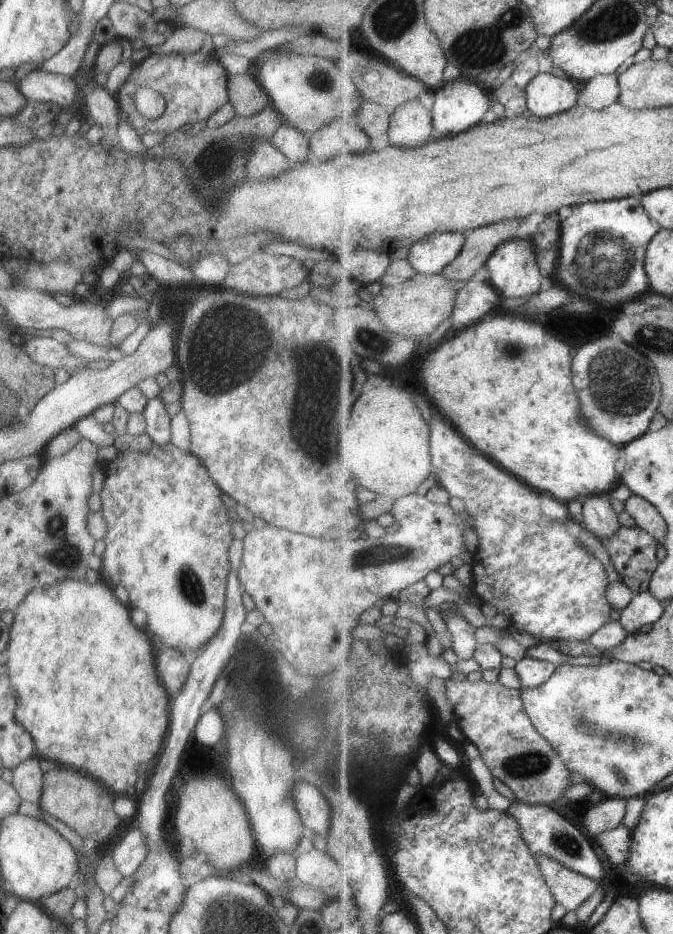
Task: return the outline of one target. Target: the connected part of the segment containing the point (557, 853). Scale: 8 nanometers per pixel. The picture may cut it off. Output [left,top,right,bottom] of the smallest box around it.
[508,801,605,882]

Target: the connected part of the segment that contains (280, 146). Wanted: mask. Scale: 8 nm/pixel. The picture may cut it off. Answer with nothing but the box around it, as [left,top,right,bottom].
[270,122,309,164]

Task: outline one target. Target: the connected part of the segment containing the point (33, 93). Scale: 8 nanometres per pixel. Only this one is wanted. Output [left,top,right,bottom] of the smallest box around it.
[16,70,77,109]

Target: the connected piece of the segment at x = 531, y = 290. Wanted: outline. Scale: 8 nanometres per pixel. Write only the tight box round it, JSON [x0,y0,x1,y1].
[486,238,548,297]

